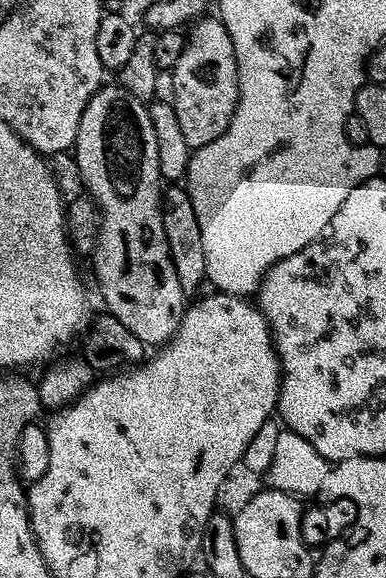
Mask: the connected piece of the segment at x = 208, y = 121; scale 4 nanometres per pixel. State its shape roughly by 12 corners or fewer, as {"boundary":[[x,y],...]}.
{"boundary":[[218,17],[190,30],[169,72],[185,144],[225,132],[239,99]]}

